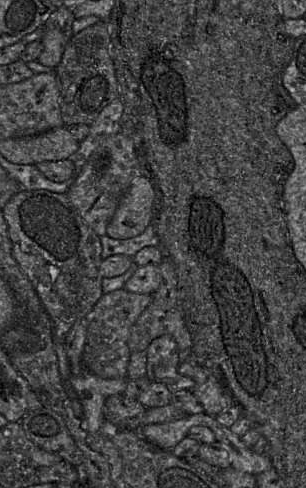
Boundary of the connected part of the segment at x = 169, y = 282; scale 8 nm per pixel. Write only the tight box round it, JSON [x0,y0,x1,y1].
[128,257,192,362]

